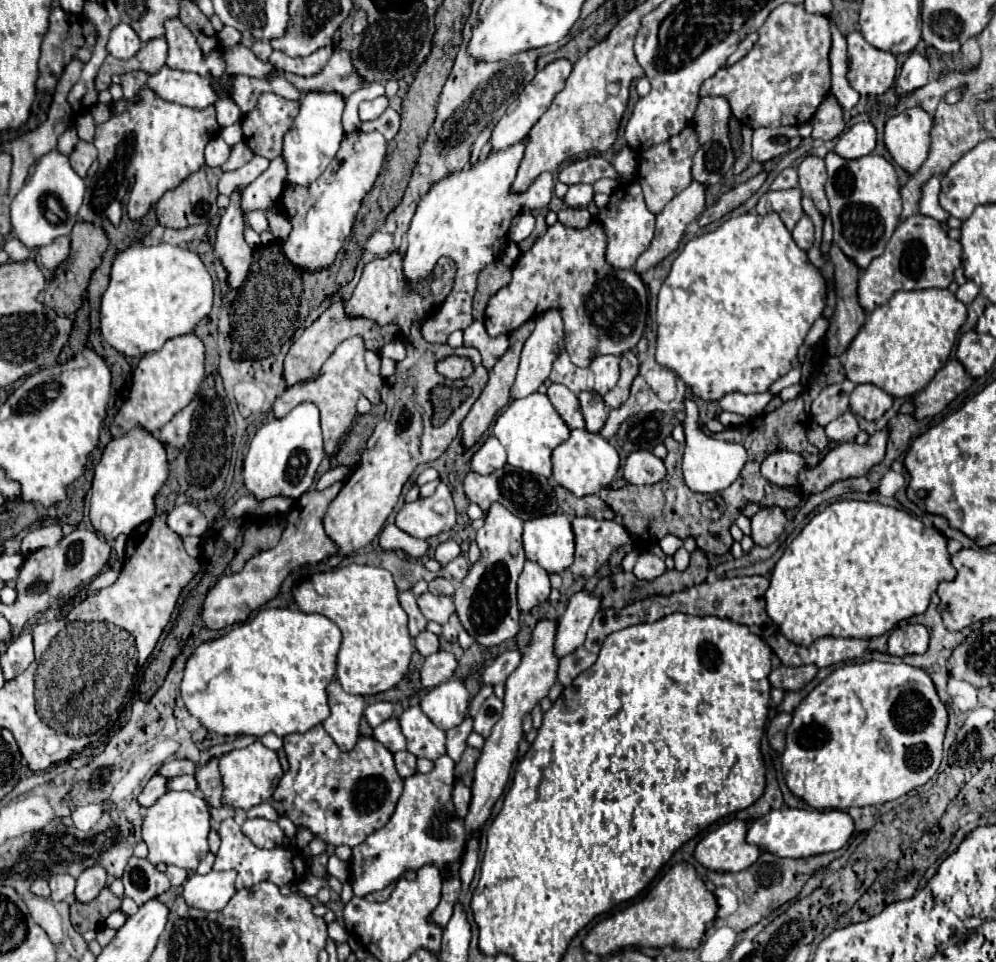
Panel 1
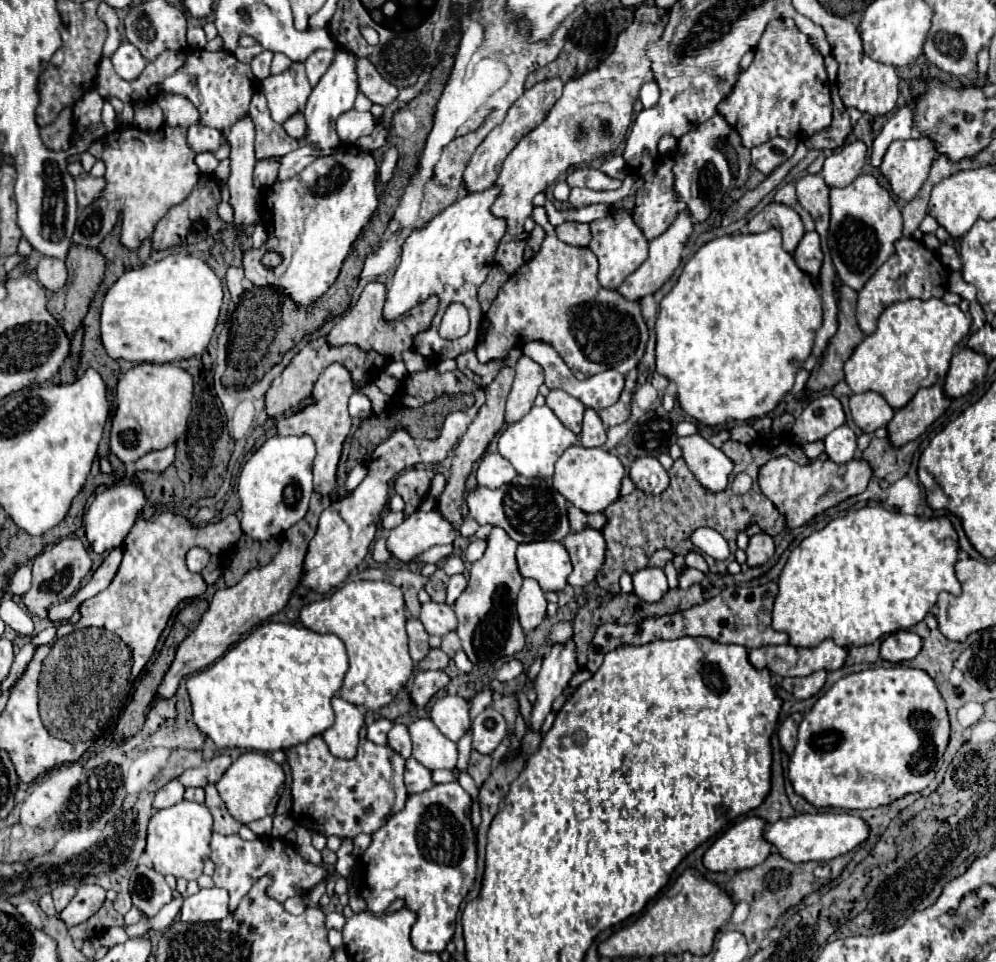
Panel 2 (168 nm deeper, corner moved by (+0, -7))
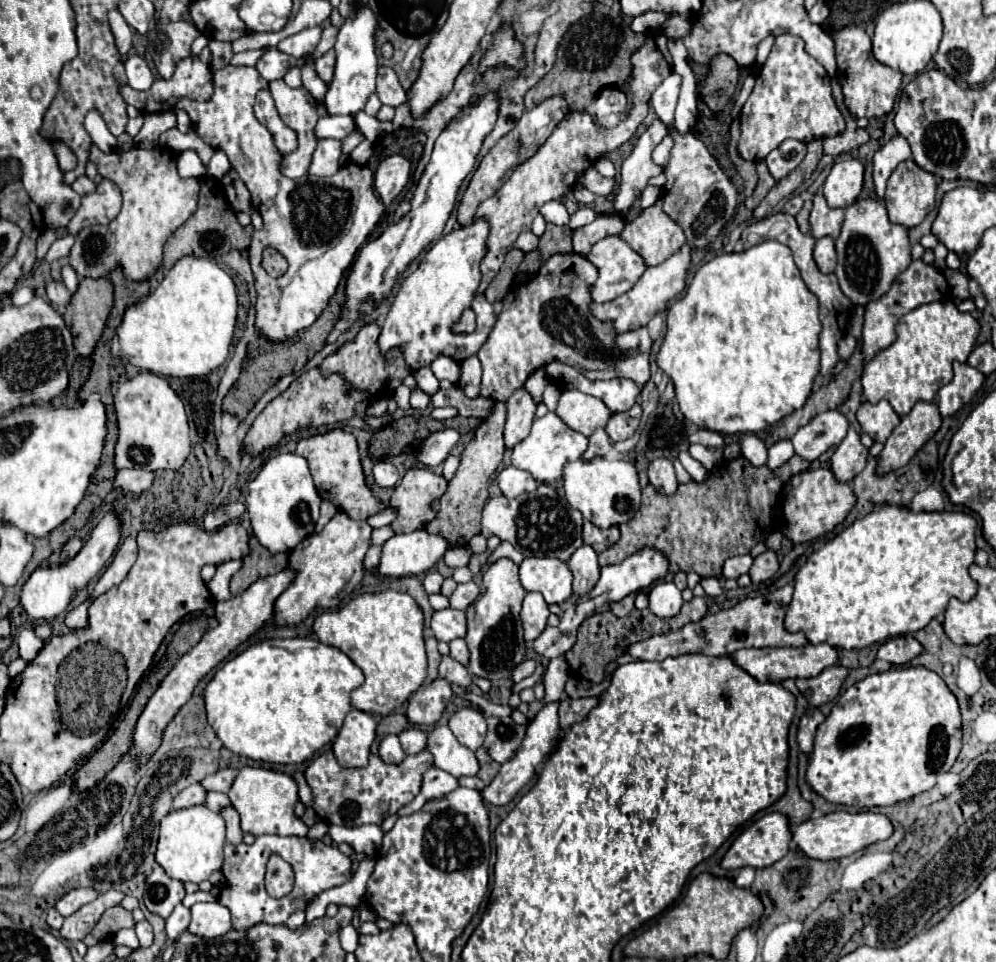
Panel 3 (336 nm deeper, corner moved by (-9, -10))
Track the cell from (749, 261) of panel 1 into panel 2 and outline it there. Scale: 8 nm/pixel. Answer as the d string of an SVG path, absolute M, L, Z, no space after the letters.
M768 229L764 233L736 233L736 235L722 235L708 243L704 243L692 259L684 265L682 275L678 277L672 291L662 299L660 313L656 319L656 371L678 385L678 401L680 407L704 425L720 425L726 419L746 421L754 417L768 415L784 397L786 391L792 389L796 373L802 369L804 361L812 353L812 343L816 331L822 327L822 297L820 291L814 287L808 273L804 273L792 259L788 251L782 247L782 235L778 229Z

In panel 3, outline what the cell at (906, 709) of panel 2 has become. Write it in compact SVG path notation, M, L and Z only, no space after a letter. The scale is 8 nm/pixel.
M925 666L891 668L867 676L837 698L831 714L817 728L815 748L807 766L807 782L817 794L835 804L859 808L891 806L931 790L937 784L937 776L951 770L961 746L959 704L943 678Z

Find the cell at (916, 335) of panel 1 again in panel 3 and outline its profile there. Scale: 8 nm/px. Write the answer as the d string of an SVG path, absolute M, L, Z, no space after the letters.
M953 302L921 304L897 324L897 340L865 364L861 386L867 402L887 400L903 418L917 402L933 402L939 388L951 382L953 362L965 362L979 334L979 322L957 310Z

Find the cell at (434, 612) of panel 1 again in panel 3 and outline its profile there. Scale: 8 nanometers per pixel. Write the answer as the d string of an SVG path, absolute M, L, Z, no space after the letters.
M445 608L433 614L431 630L437 640L451 642L455 638L465 638L467 624L465 624L465 612L455 608Z

